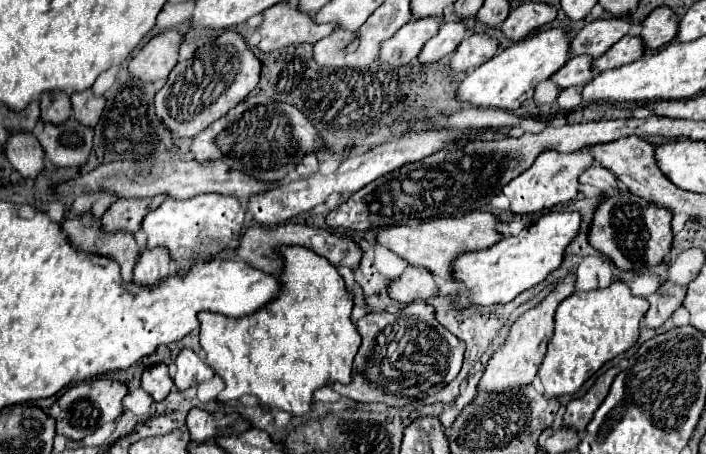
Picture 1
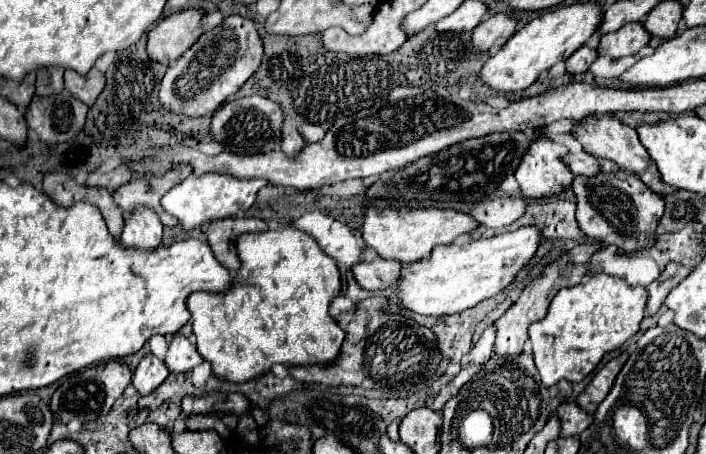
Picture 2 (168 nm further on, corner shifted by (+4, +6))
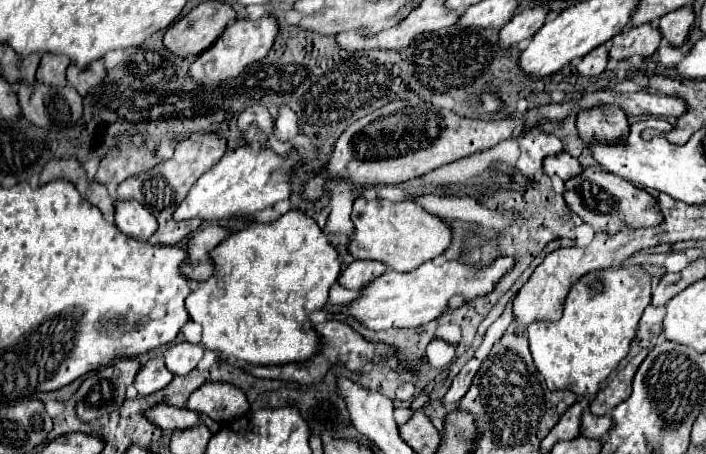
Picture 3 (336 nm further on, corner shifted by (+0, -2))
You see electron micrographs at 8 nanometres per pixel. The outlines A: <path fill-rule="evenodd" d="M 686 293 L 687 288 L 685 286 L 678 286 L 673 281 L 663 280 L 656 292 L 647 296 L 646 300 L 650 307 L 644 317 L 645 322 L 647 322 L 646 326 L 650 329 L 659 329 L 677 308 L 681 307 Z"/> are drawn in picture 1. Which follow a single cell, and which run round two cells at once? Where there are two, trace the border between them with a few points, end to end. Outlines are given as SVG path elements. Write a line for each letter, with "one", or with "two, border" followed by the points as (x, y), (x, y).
A: one

